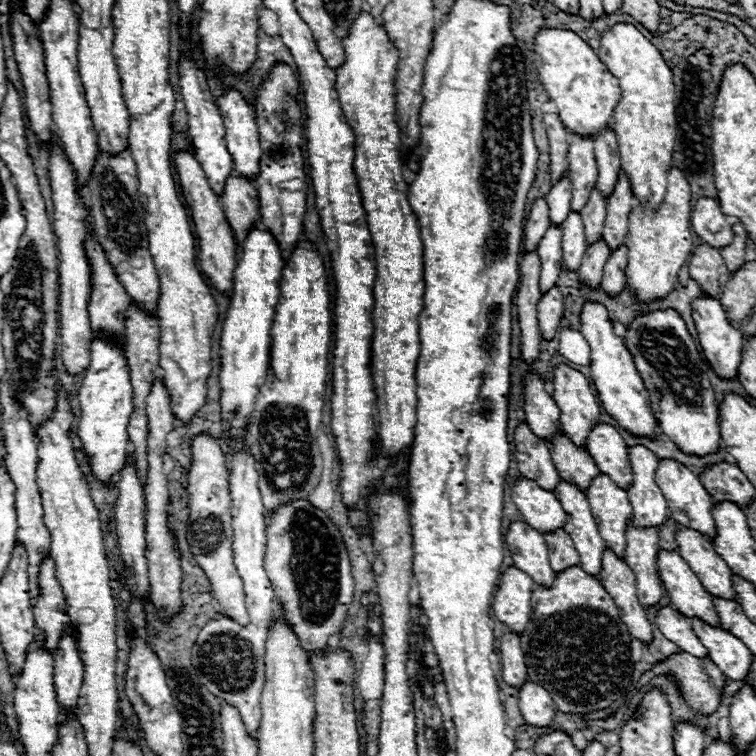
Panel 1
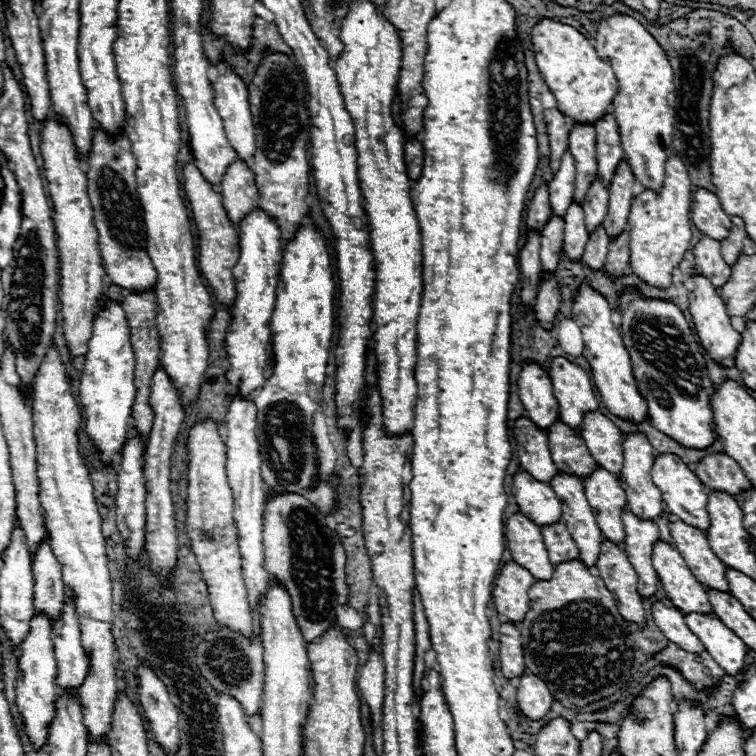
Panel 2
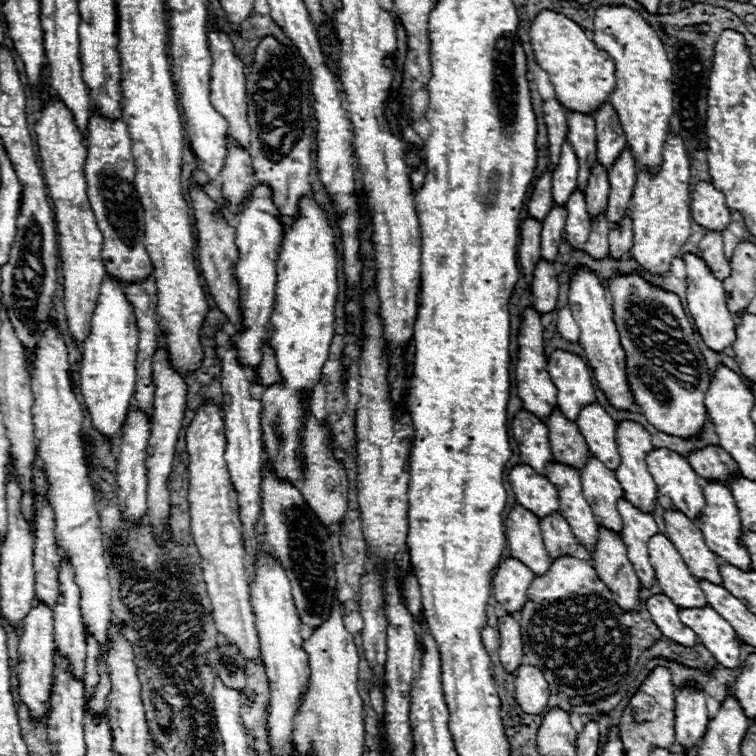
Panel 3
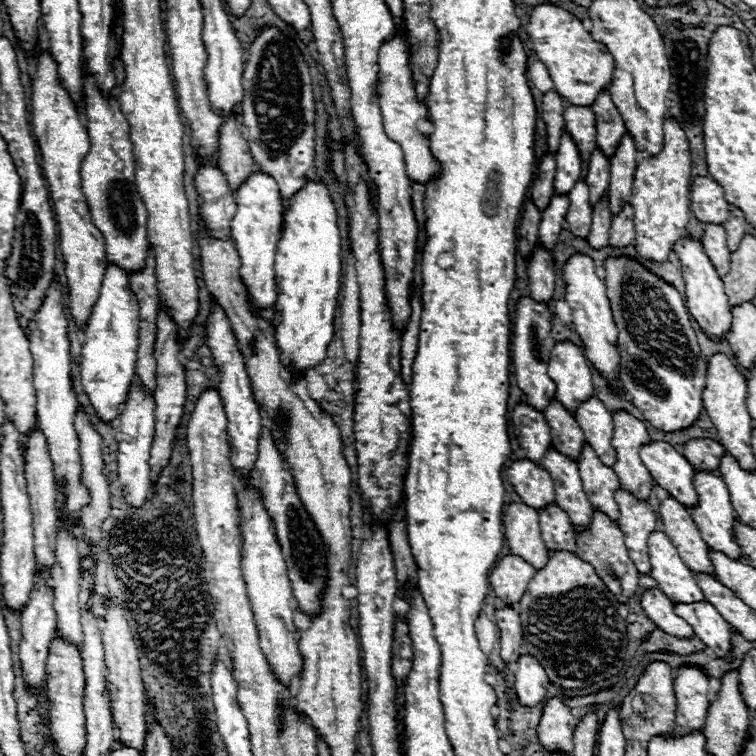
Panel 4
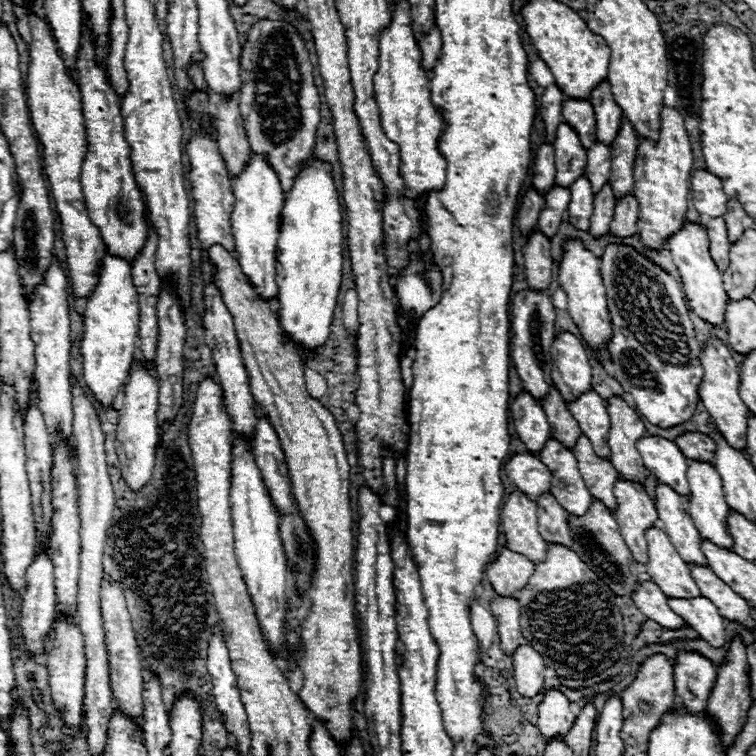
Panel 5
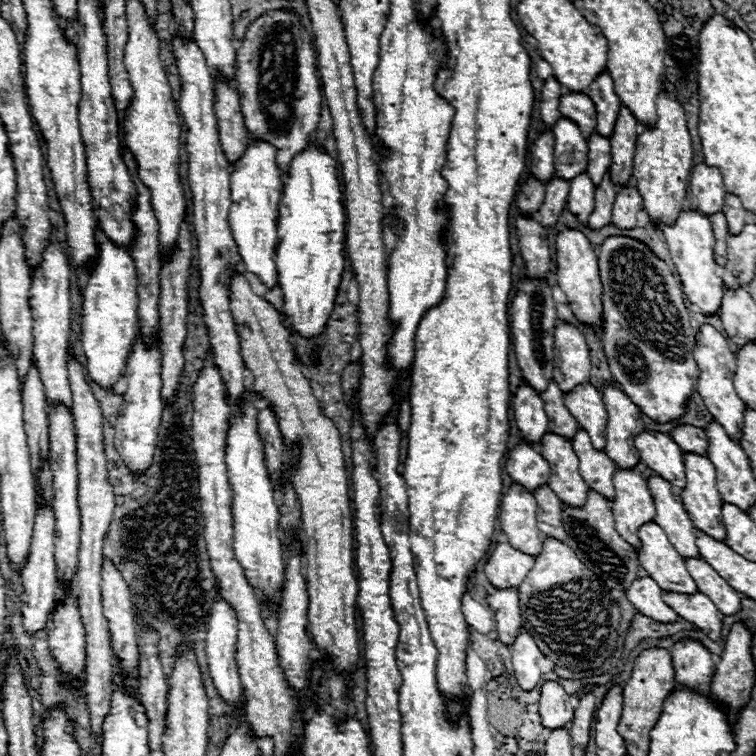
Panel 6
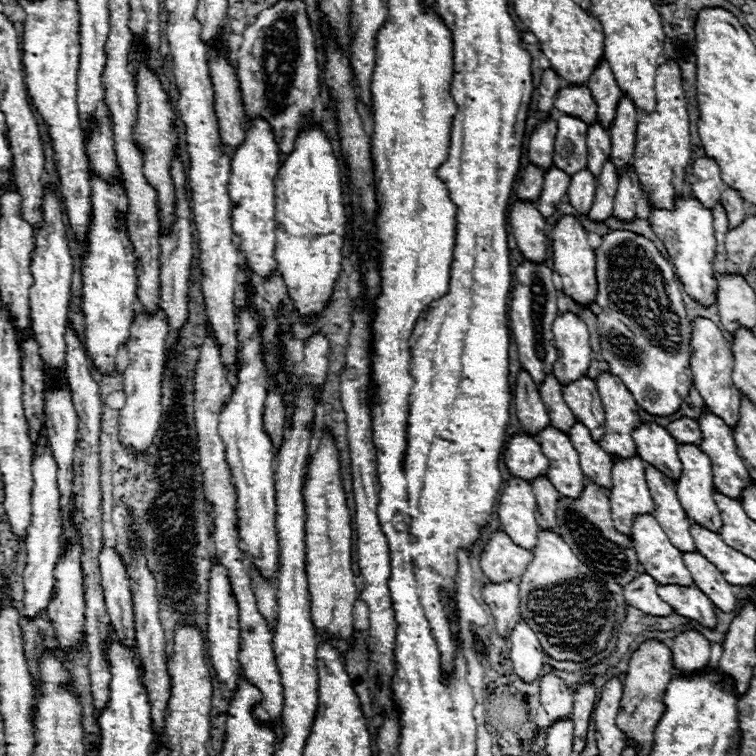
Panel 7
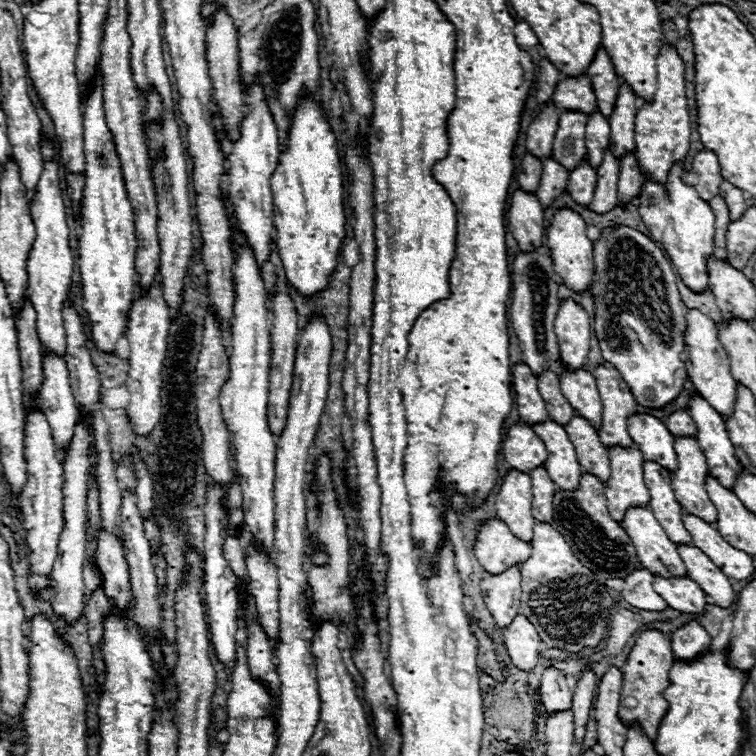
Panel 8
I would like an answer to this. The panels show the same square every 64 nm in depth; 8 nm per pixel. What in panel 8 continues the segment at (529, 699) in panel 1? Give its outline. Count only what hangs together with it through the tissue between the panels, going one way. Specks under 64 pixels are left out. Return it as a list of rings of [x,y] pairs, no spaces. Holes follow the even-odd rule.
[[[516,614],[512,624],[504,628],[504,644],[514,666],[522,670],[534,668],[540,654],[540,636],[524,614]]]

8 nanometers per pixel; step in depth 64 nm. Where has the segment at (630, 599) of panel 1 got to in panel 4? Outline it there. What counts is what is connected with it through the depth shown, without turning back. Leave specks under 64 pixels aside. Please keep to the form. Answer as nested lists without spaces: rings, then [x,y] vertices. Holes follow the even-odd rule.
[[[594,510],[590,526],[582,532],[576,530],[576,554],[592,564],[596,568],[596,574],[604,580],[604,584],[610,588],[612,594],[616,594],[618,602],[626,602],[630,596],[636,594],[638,588],[638,570],[634,562],[628,556],[628,550],[624,546],[624,536],[622,530],[618,528],[616,522],[612,522],[604,512]]]

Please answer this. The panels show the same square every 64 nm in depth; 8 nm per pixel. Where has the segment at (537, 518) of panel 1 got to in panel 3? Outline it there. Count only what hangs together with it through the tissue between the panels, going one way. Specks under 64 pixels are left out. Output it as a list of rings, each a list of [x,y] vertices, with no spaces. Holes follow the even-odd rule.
[[[518,464],[510,470],[508,478],[518,502],[538,518],[558,510],[558,492],[554,484],[546,476],[536,474],[532,466]]]

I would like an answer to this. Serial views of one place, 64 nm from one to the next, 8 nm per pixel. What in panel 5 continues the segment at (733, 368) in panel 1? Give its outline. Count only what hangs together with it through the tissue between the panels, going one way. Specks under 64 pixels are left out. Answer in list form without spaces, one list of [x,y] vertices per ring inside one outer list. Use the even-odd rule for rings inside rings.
[[[684,222],[684,228],[678,230],[674,236],[668,240],[668,250],[672,252],[672,260],[682,276],[682,286],[684,294],[688,300],[688,306],[706,322],[712,322],[716,326],[724,324],[724,310],[728,302],[728,294],[722,288],[722,276],[718,266],[714,264],[710,256],[710,242],[706,234],[706,226],[698,222]]]

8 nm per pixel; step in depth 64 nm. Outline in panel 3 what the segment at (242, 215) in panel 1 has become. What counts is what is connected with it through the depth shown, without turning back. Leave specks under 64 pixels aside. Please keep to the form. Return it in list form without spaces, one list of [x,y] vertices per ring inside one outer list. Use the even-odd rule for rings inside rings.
[[[226,134],[228,154],[224,158],[224,168],[220,172],[220,182],[224,196],[228,198],[230,212],[238,212],[240,202],[246,198],[250,188],[256,184],[256,176],[252,170],[252,160],[246,148],[242,148],[232,136]]]

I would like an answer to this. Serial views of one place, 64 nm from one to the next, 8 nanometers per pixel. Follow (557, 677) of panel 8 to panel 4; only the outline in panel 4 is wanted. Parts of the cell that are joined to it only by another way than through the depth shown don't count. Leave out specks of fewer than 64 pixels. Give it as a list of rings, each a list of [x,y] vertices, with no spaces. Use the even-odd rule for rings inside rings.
[[[552,696],[546,700],[538,724],[538,738],[540,744],[550,750],[564,750],[572,752],[572,732],[574,732],[574,716],[570,708],[558,698]]]

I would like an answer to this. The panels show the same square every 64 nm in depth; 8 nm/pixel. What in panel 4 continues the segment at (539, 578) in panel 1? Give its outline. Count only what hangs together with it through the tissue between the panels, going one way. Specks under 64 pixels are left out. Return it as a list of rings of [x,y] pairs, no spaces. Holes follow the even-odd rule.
[[[518,500],[508,504],[508,508],[502,514],[502,522],[504,522],[504,536],[510,552],[522,556],[536,570],[544,568],[550,550],[546,548],[540,536],[538,512],[522,504],[522,500]]]

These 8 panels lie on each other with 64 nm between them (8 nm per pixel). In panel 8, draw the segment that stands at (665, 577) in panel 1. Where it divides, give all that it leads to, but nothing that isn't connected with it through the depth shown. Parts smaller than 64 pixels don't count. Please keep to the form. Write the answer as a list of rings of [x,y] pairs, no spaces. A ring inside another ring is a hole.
[[[628,508],[622,528],[628,532],[644,568],[660,576],[686,576],[686,568],[676,544],[666,536],[648,508]]]

